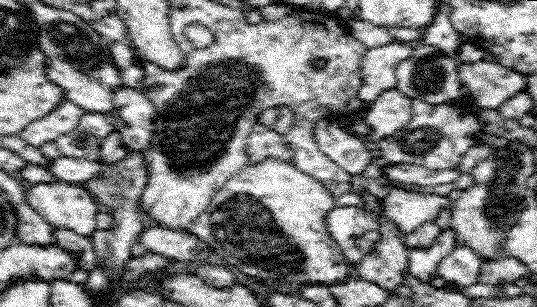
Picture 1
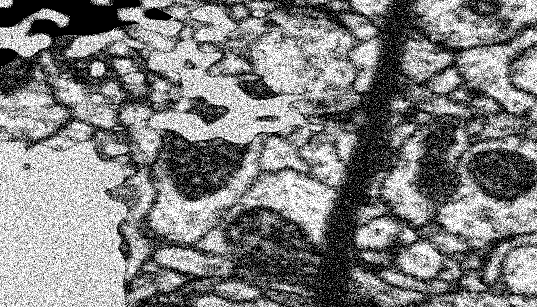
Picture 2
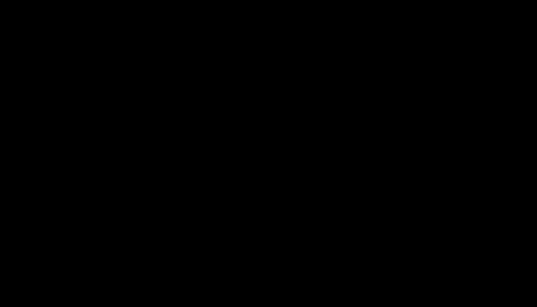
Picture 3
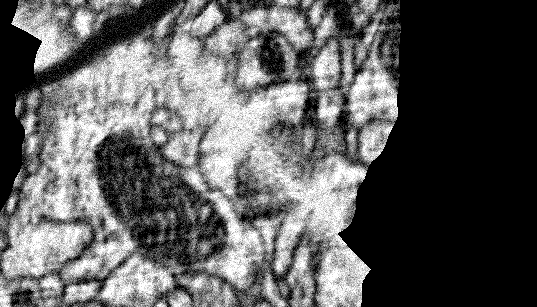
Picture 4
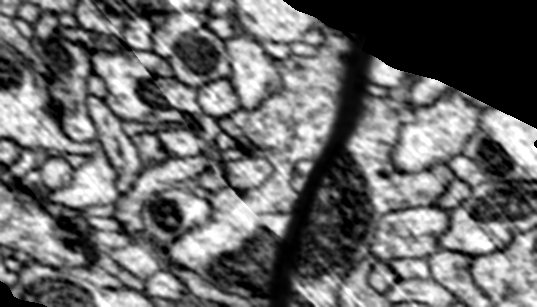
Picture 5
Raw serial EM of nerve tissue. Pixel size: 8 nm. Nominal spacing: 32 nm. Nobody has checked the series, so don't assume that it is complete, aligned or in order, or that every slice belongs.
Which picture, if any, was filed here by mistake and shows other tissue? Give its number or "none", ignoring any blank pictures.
none

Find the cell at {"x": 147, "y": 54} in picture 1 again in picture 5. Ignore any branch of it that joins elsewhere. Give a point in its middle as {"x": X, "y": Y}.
{"x": 441, "y": 128}

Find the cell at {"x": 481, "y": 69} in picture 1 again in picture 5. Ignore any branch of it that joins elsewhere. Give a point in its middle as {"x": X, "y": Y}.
{"x": 138, "y": 30}

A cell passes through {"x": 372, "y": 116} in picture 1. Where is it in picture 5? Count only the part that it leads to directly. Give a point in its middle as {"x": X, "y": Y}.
{"x": 218, "y": 98}

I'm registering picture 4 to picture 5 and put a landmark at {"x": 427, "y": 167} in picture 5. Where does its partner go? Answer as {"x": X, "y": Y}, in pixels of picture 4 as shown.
{"x": 70, "y": 256}

